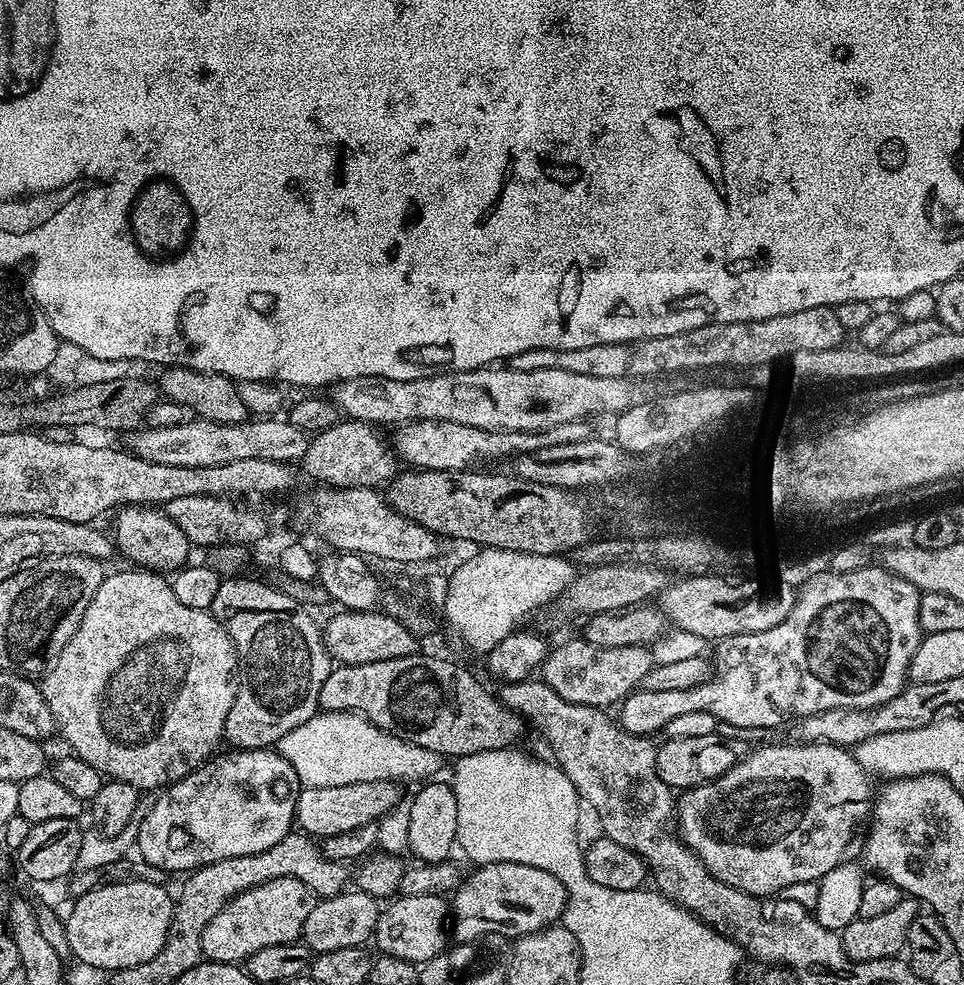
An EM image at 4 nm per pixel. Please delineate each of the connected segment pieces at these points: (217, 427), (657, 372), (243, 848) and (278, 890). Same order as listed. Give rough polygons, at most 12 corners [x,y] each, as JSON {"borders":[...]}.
{"borders":[[[199,418],[129,431],[131,453],[178,467],[303,461],[287,418]],[[832,306],[682,334],[526,350],[518,370],[649,378],[834,350]],[[228,750],[168,785],[139,855],[169,874],[270,850],[302,787]],[[294,878],[246,888],[202,934],[218,964],[295,944],[313,901]]]}

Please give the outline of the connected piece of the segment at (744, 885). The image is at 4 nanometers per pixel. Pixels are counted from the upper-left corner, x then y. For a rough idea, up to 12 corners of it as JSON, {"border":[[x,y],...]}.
{"border":[[772,744],[679,797],[714,878],[819,882],[874,787],[833,744]]}

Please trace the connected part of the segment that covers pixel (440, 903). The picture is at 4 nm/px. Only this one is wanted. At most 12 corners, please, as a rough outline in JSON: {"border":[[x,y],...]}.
{"border":[[443,895],[400,896],[379,913],[383,955],[419,966],[444,951]]}

